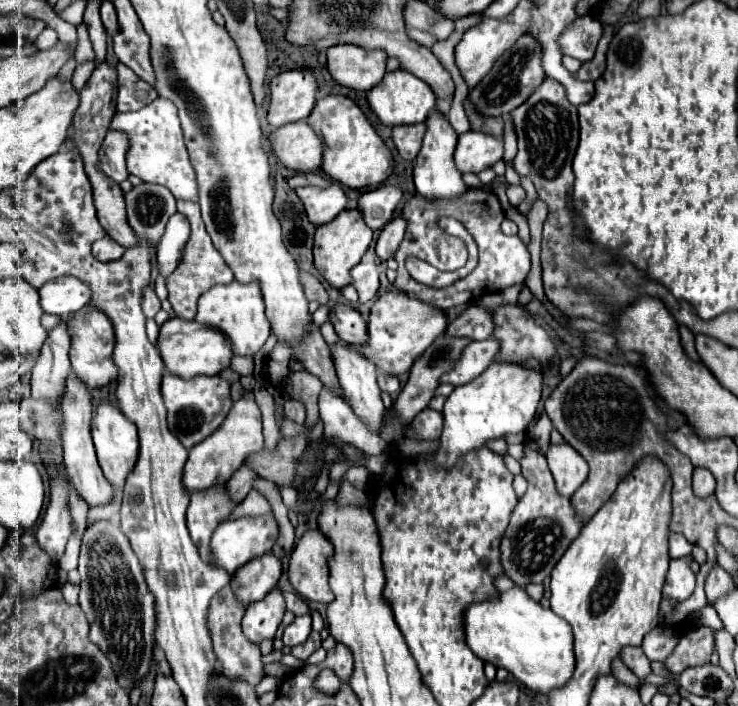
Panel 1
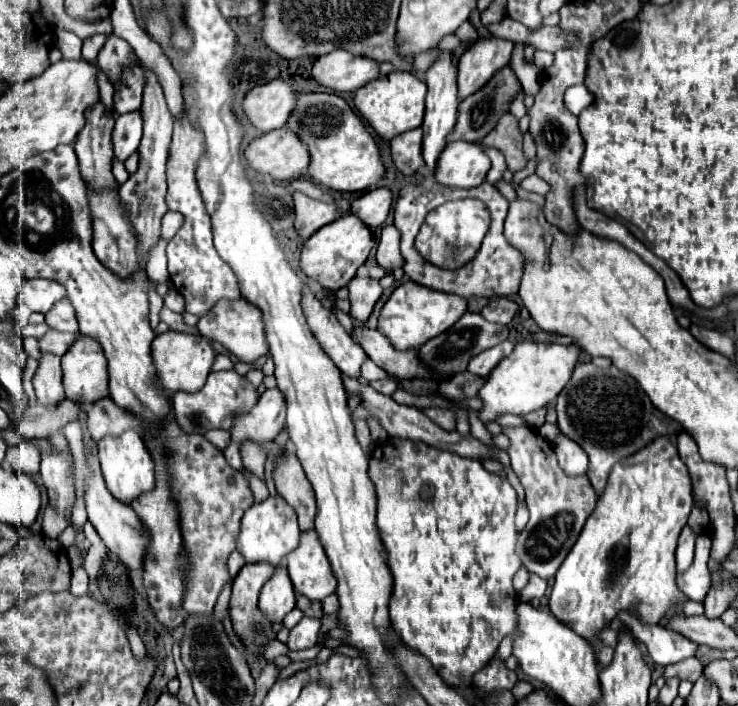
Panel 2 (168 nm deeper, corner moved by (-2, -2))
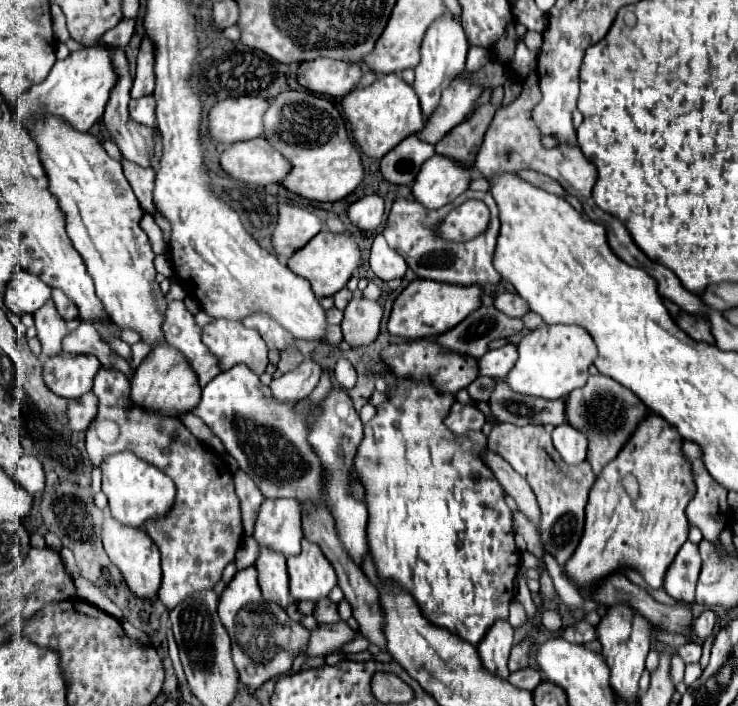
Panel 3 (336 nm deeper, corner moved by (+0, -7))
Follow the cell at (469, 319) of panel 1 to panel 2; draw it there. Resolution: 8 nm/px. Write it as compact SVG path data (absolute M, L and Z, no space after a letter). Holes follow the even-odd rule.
M499 297L499 299L491 299L485 309L483 315L485 319L493 319L495 323L511 323L511 319L515 317L519 305L507 297Z

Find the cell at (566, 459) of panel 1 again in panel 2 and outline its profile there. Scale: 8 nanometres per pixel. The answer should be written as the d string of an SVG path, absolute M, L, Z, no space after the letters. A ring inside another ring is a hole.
M557 435L555 439L555 453L559 459L561 469L567 475L583 475L587 473L587 453L573 441L567 439L567 435Z

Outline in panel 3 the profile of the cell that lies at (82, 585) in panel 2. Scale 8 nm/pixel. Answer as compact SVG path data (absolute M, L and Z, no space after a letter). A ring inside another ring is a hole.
M83 576L75 578L75 588L77 588L77 598L81 598L81 600L85 600L85 602L89 602L89 604L101 608L101 610L105 610L107 614L115 616L117 620L123 618L121 610L119 610L113 602L109 602L109 598L105 598L105 596L101 594L101 590L99 590L95 584L91 586L87 580L83 580Z

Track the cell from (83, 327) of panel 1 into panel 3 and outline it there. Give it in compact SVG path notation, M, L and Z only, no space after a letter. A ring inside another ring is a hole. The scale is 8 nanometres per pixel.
M61 352L53 360L45 362L43 374L51 392L63 398L77 398L93 388L93 380L99 368L101 364L95 356Z

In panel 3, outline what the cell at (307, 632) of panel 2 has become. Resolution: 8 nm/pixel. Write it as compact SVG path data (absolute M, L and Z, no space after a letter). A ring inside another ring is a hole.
M347 622L337 624L319 624L309 632L307 640L307 656L325 656L329 652L339 650L345 642L349 642L355 632L347 626Z

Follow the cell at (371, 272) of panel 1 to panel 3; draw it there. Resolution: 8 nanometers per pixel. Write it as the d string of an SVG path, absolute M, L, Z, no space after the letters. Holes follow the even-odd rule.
M355 294L345 308L341 322L343 338L351 346L365 346L377 338L383 308L377 300L369 300L363 294Z

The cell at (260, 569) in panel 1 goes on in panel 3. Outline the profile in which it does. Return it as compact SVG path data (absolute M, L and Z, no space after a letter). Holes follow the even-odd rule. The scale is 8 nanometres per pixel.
M253 566L239 570L227 584L219 600L219 618L231 636L233 660L239 670L239 680L247 688L257 690L269 678L283 676L291 668L293 658L299 652L305 652L305 638L309 636L309 632L289 630L281 626L279 618L275 618L275 614L261 596L257 584L257 570Z

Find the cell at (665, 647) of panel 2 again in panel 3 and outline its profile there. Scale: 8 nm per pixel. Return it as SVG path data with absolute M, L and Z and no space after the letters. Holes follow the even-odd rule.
M687 642L683 646L679 646L675 650L675 654L679 654L683 658L683 662L699 662L701 658L701 644L695 644L695 642Z

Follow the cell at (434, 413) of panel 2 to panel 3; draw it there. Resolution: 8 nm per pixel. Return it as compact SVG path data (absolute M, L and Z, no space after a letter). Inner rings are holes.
M455 402L449 410L449 414L445 416L445 426L459 436L465 436L471 430L477 432L483 428L483 424L485 424L485 416L481 410L477 410L473 406L463 406L459 402Z

